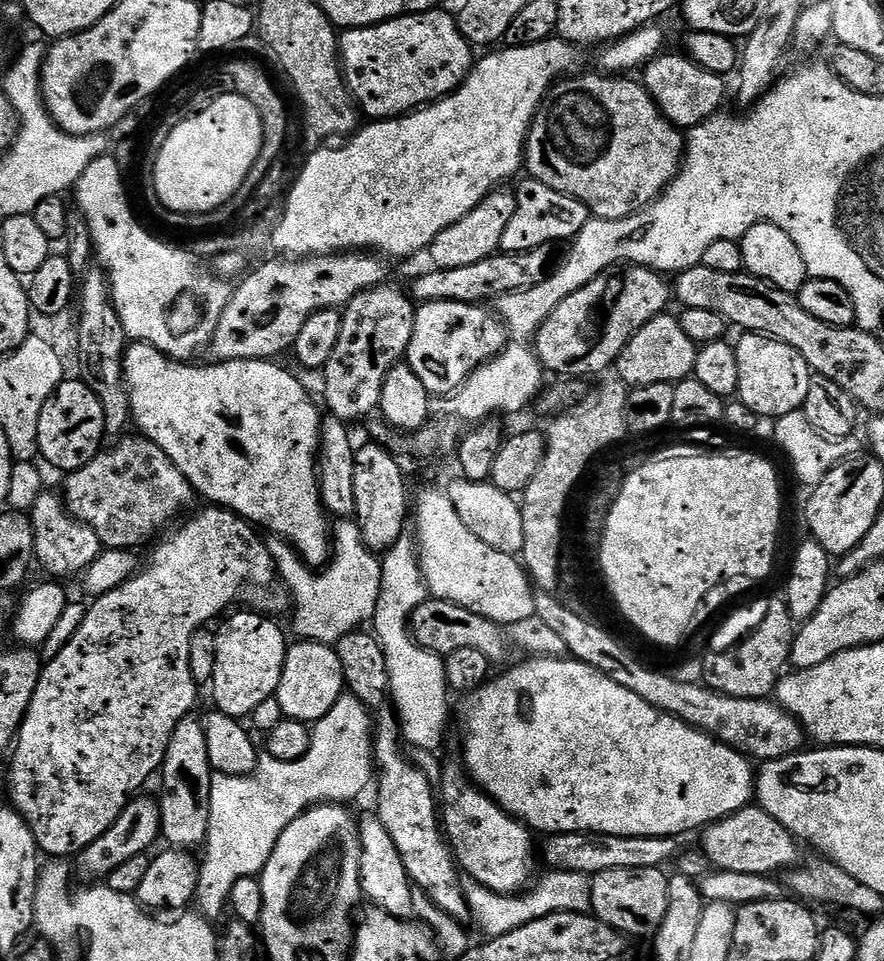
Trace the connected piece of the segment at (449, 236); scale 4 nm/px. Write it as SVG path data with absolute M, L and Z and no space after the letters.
M501 186L495 192L491 192L470 214L466 214L454 226L442 230L438 238L426 250L431 262L437 268L455 270L458 266L470 266L474 262L482 262L482 258L490 258L500 251L502 233L506 231L506 225L514 214L516 205L516 193L511 187Z

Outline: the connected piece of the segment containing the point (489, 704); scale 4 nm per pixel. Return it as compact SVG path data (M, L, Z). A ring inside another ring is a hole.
M540 656L524 658L505 676L489 679L481 688L469 692L463 697L464 705L460 708L460 728L464 731L463 767L469 777L494 803L504 811L515 816L517 820L528 825L533 833L555 834L557 832L597 832L598 834L614 834L615 836L675 836L683 837L683 832L703 830L716 820L726 818L738 810L749 807L753 803L756 791L754 764L744 753L734 750L729 744L715 740L707 732L699 728L691 728L676 716L659 712L650 706L638 694L626 690L626 686L618 686L606 674L594 670L589 664L575 658L557 658Z

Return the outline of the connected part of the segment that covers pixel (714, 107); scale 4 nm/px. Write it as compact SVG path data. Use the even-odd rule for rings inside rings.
M658 55L650 63L644 65L642 83L650 94L650 98L654 98L654 102L671 124L675 124L681 130L691 130L704 124L723 109L720 107L724 104L726 80L725 77L698 66L688 59L687 55L668 55Z

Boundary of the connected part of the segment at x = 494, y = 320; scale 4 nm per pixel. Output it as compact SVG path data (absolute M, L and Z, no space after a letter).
M430 302L417 307L406 362L433 397L451 396L468 381L473 370L505 351L504 343L510 340L508 329L495 311L484 308L462 302Z

